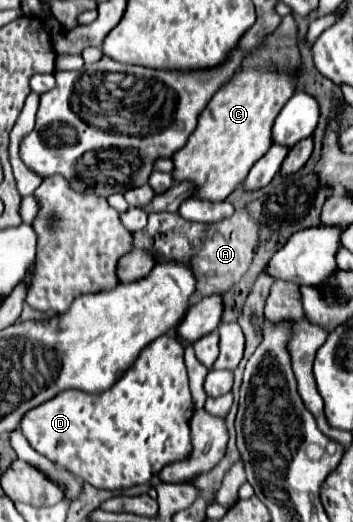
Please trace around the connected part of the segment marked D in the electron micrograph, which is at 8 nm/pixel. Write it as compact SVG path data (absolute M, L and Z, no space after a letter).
M165 333L139 353L137 361L109 391L101 395L61 391L57 399L49 399L49 403L43 403L25 415L21 421L21 433L27 437L35 451L69 469L81 481L97 489L127 489L151 481L151 477L157 475L165 465L183 461L191 455L193 445L189 419L193 417L193 411L187 369L183 363L183 345L175 333Z

